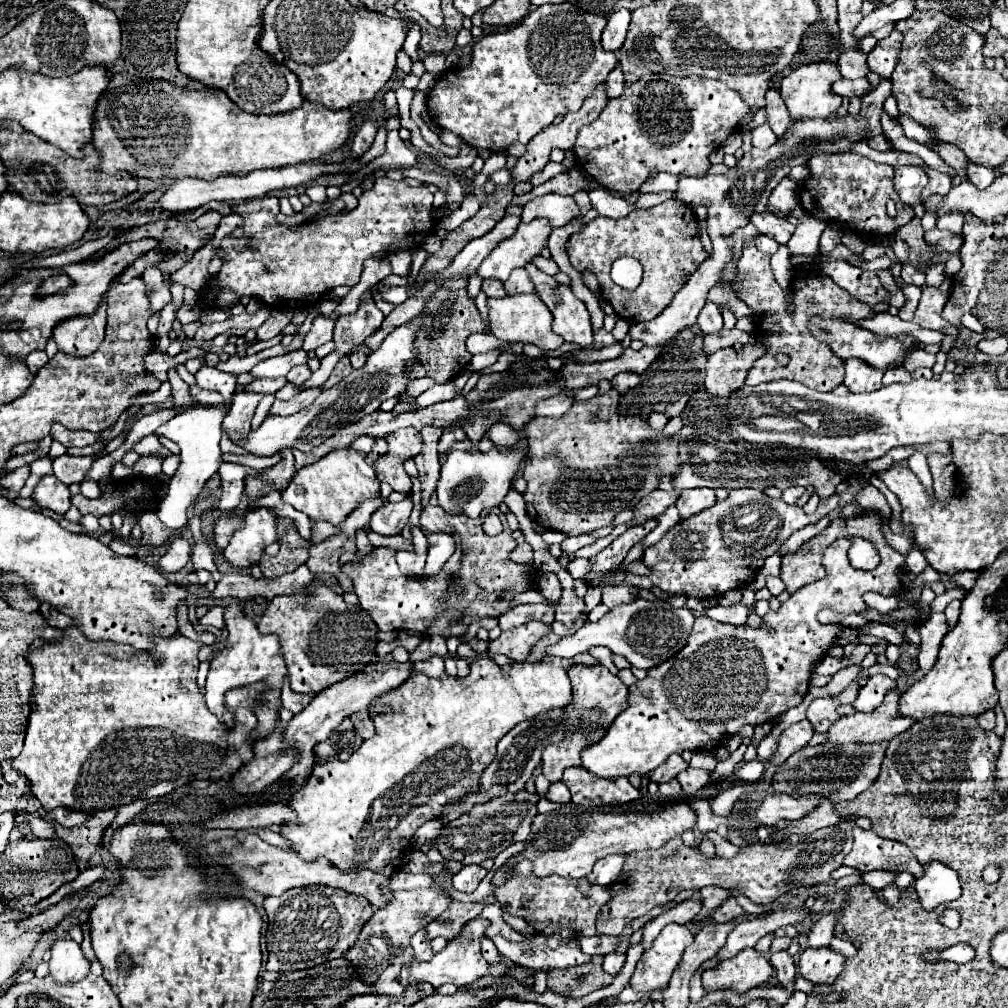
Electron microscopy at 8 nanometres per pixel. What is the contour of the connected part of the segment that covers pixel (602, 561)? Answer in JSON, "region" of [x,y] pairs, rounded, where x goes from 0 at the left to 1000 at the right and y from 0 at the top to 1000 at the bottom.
{"region":[[[642,516],[640,520],[634,520],[634,522],[628,522],[624,528],[616,530],[612,536],[608,536],[594,552],[590,552],[586,558],[588,558],[588,567],[578,571],[578,575],[588,575],[594,567],[606,567],[606,565],[612,565],[614,560],[618,558],[618,554],[622,552],[622,548],[626,546],[626,542],[630,542],[632,538],[636,538],[648,524],[652,522],[652,516]]]}

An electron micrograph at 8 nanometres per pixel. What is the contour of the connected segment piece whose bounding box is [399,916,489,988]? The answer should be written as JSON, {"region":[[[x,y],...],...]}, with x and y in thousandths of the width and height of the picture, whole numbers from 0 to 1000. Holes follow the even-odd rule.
{"region":[[[477,909],[469,911],[467,915],[461,917],[457,931],[447,933],[447,935],[443,937],[443,940],[439,940],[438,944],[434,944],[434,946],[430,948],[430,952],[426,952],[426,954],[414,954],[414,950],[410,948],[410,950],[408,950],[408,956],[404,956],[404,958],[398,960],[398,970],[396,970],[398,978],[400,978],[400,980],[406,980],[406,978],[410,978],[410,976],[426,974],[426,976],[430,976],[432,980],[436,980],[436,978],[441,976],[441,974],[449,974],[451,978],[459,980],[459,978],[469,976],[473,970],[481,968],[481,966],[483,966],[483,954],[481,954],[481,950],[477,948],[475,931],[479,929],[483,917],[485,917],[485,915],[479,913]],[[465,931],[469,931],[469,935],[465,935]]]}

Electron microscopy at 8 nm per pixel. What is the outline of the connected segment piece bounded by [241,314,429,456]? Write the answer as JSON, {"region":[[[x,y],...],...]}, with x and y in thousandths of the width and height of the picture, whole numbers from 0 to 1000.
{"region":[[[416,312],[416,313],[408,315],[406,319],[402,319],[398,325],[390,327],[390,331],[386,331],[380,337],[380,341],[364,353],[364,359],[360,365],[350,367],[336,381],[318,389],[316,395],[307,405],[301,405],[299,409],[295,409],[291,413],[263,415],[259,425],[249,427],[247,433],[239,438],[239,442],[255,452],[271,452],[273,448],[277,448],[279,444],[285,444],[285,442],[307,448],[313,442],[320,440],[324,435],[328,435],[334,427],[338,427],[346,421],[352,421],[360,413],[376,407],[376,401],[380,397],[396,393],[398,389],[402,389],[404,381],[408,379],[408,375],[402,369],[402,359],[416,357],[412,337],[414,337],[414,331],[422,327],[424,315],[426,315],[426,312]]]}

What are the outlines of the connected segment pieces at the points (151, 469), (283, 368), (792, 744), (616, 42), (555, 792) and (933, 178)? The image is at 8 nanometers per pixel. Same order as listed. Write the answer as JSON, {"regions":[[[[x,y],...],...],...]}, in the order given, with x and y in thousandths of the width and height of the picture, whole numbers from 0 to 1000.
{"regions":[[[[140,452],[132,462],[132,470],[154,472],[156,468],[160,468],[160,458],[162,458],[162,454],[158,454],[158,452]]],[[[299,345],[299,347],[285,349],[281,353],[259,357],[257,361],[251,363],[249,371],[253,375],[277,375],[277,373],[285,373],[285,369],[287,369],[287,365],[291,365],[291,361],[303,361],[305,357],[307,357],[307,353]]],[[[795,714],[783,722],[777,724],[775,732],[773,732],[773,742],[771,746],[765,750],[765,756],[767,758],[775,758],[779,756],[787,746],[795,744],[797,740],[801,740],[801,736],[807,732],[809,724],[807,720],[803,718],[803,714]]],[[[616,8],[616,10],[612,10],[610,14],[604,16],[602,26],[598,30],[598,40],[596,40],[600,50],[608,50],[610,52],[610,50],[614,50],[618,46],[624,22],[626,22],[626,12],[620,10],[620,8]]],[[[551,776],[547,778],[545,786],[541,788],[547,796],[557,796],[557,798],[564,798],[566,796],[566,788],[564,788],[564,782],[559,778],[559,776]]],[[[914,165],[914,167],[922,175],[922,183],[916,187],[916,198],[918,198],[918,194],[924,194],[924,192],[941,190],[941,187],[943,187],[943,175],[941,173],[932,171],[928,167],[922,167],[922,165]]]]}

